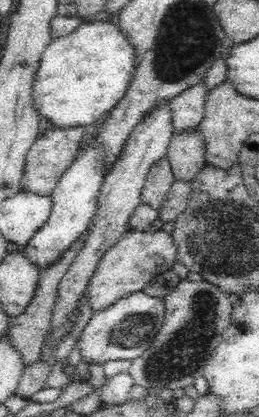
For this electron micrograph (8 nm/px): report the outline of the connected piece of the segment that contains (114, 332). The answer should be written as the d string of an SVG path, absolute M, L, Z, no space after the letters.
M172 269L165 270L148 282L143 291L120 298L104 310L93 311L92 317L79 336L84 362L90 360L103 365L108 360L132 360L142 356L164 324L166 309L163 296L172 292L180 282L181 279Z

